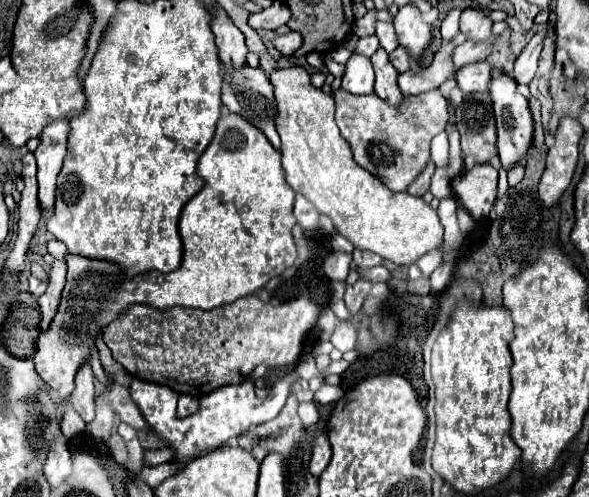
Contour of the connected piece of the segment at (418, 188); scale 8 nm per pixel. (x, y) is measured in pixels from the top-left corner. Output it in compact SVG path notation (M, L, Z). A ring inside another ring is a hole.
M429 163L427 165L427 169L411 183L411 187L407 189L411 195L417 195L417 197L423 197L425 195L425 191L429 189L429 179L431 179L431 175L433 175L433 171L435 171L435 167L433 167L433 163Z

